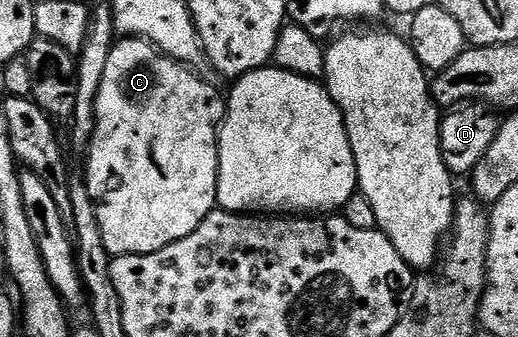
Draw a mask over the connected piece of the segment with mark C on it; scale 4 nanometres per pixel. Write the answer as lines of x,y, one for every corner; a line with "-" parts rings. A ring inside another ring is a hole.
124,36
113,45
110,52
110,60
106,60
106,72
102,72
102,84
96,93
96,127
92,133
92,143
88,145
86,157
88,157
88,195
92,197
92,203
96,205
98,216
98,228
102,232
102,244
109,255
119,256
121,254
153,254
194,232
206,216
217,209
216,185
218,184
218,131
220,123
224,121
226,109
226,98
219,94
204,78
199,78
193,67
185,66
174,58
168,57
162,51
156,49
151,42
145,38

